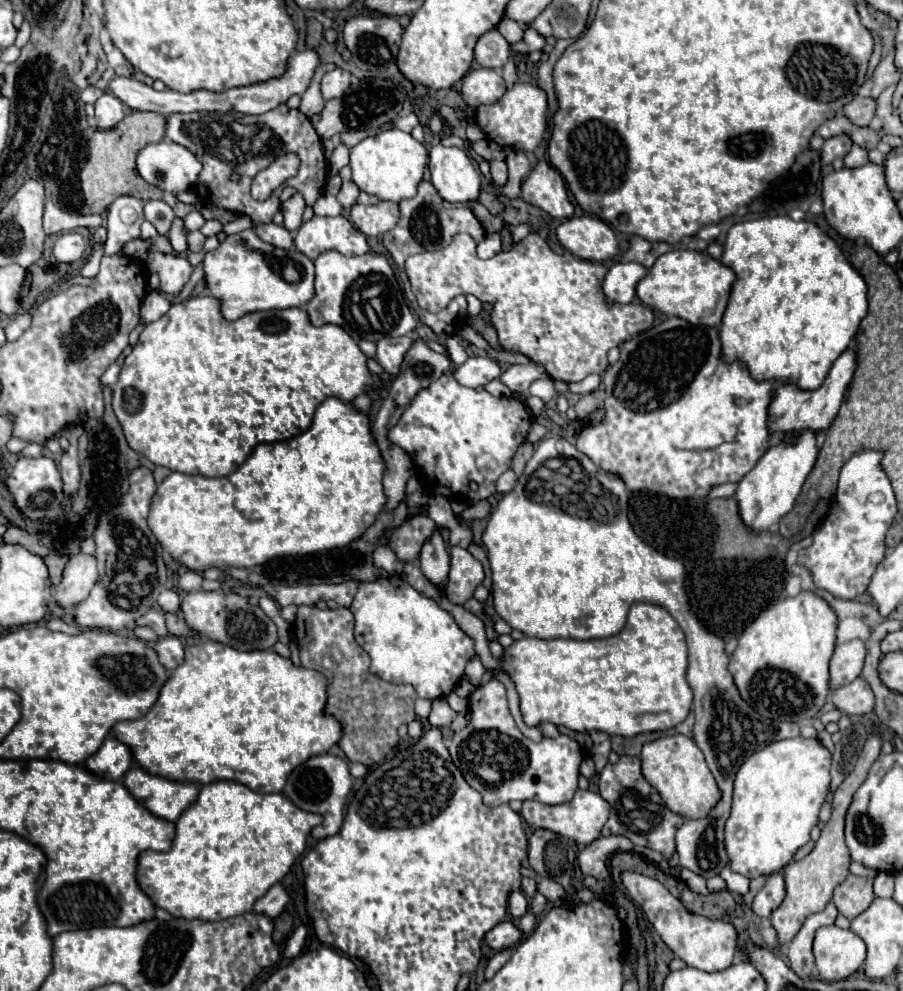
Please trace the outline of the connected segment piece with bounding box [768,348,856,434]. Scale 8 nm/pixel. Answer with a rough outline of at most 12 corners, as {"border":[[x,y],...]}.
{"border":[[856,350],[834,360],[820,388],[776,386],[770,432],[826,430],[856,370]]}

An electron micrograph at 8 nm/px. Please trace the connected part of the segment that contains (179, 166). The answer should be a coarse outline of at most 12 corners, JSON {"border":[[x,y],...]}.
{"border":[[166,138],[142,148],[136,168],[146,182],[178,194],[202,164]]}

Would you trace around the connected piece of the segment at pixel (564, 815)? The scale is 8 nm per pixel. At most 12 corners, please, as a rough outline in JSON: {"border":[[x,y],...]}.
{"border":[[576,790],[560,806],[524,800],[522,818],[590,844],[608,820],[598,792]]}

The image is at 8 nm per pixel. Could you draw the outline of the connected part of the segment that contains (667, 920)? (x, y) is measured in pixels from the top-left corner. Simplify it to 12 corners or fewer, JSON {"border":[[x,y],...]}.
{"border":[[658,880],[622,882],[688,966],[732,964],[738,932],[688,912]]}

